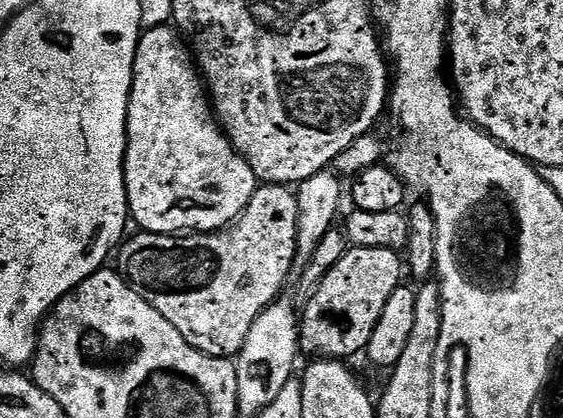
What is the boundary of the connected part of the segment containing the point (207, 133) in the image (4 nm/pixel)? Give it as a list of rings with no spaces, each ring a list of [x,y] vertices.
[[[170,24],[156,25],[156,29],[148,28],[140,36],[127,112],[127,158],[123,170],[129,217],[144,233],[211,233],[230,225],[242,213],[257,182],[249,163],[223,132],[186,40]]]

